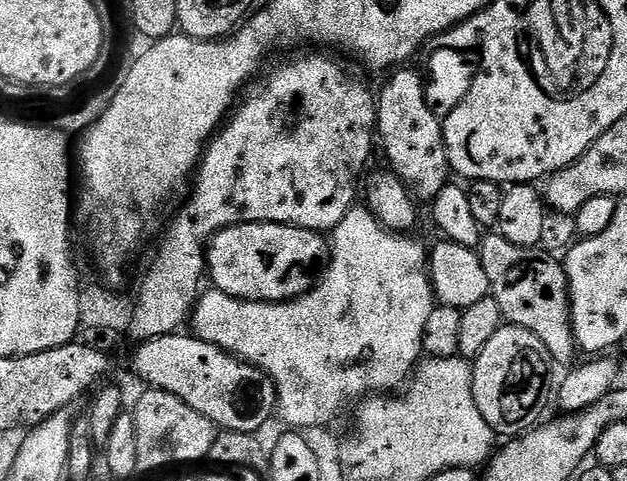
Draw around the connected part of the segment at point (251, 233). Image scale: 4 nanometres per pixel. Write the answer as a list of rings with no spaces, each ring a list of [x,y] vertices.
[[[236,223],[233,227],[224,227],[219,234],[214,237],[207,248],[207,275],[212,286],[216,290],[227,293],[236,299],[244,299],[247,303],[286,303],[289,299],[298,299],[301,295],[306,295],[312,287],[317,286],[318,279],[321,278],[329,261],[331,254],[330,244],[326,236],[319,231],[308,231],[302,227],[292,227],[286,223]]]

